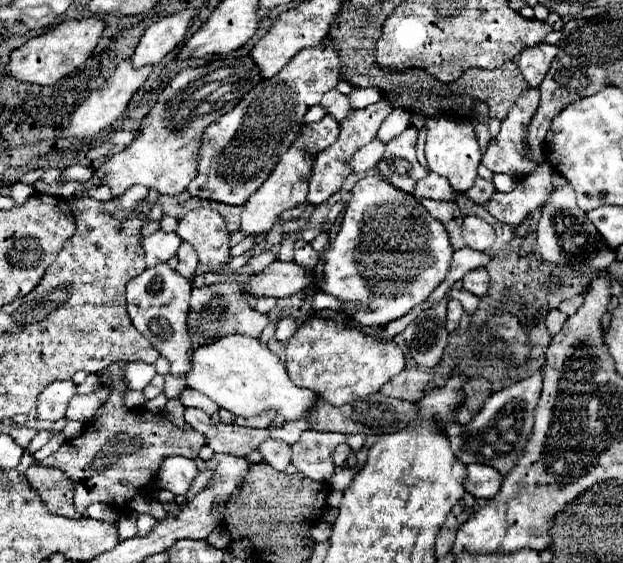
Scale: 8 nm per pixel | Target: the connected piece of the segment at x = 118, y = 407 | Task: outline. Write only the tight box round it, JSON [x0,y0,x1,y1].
[38,362,206,516]

